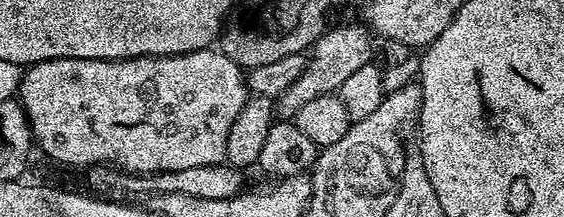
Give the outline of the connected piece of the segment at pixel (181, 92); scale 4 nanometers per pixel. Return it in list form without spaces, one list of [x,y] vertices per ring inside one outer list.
[[[211,47],[181,53],[171,57],[129,57],[123,61],[101,61],[100,59],[48,59],[38,61],[23,72],[22,84],[16,94],[26,118],[30,124],[30,135],[35,146],[38,145],[54,161],[62,165],[109,165],[127,173],[163,173],[164,171],[184,171],[187,167],[204,167],[205,165],[221,165],[226,160],[225,147],[232,123],[240,115],[248,96],[248,77],[239,65],[232,63],[221,48]]]

